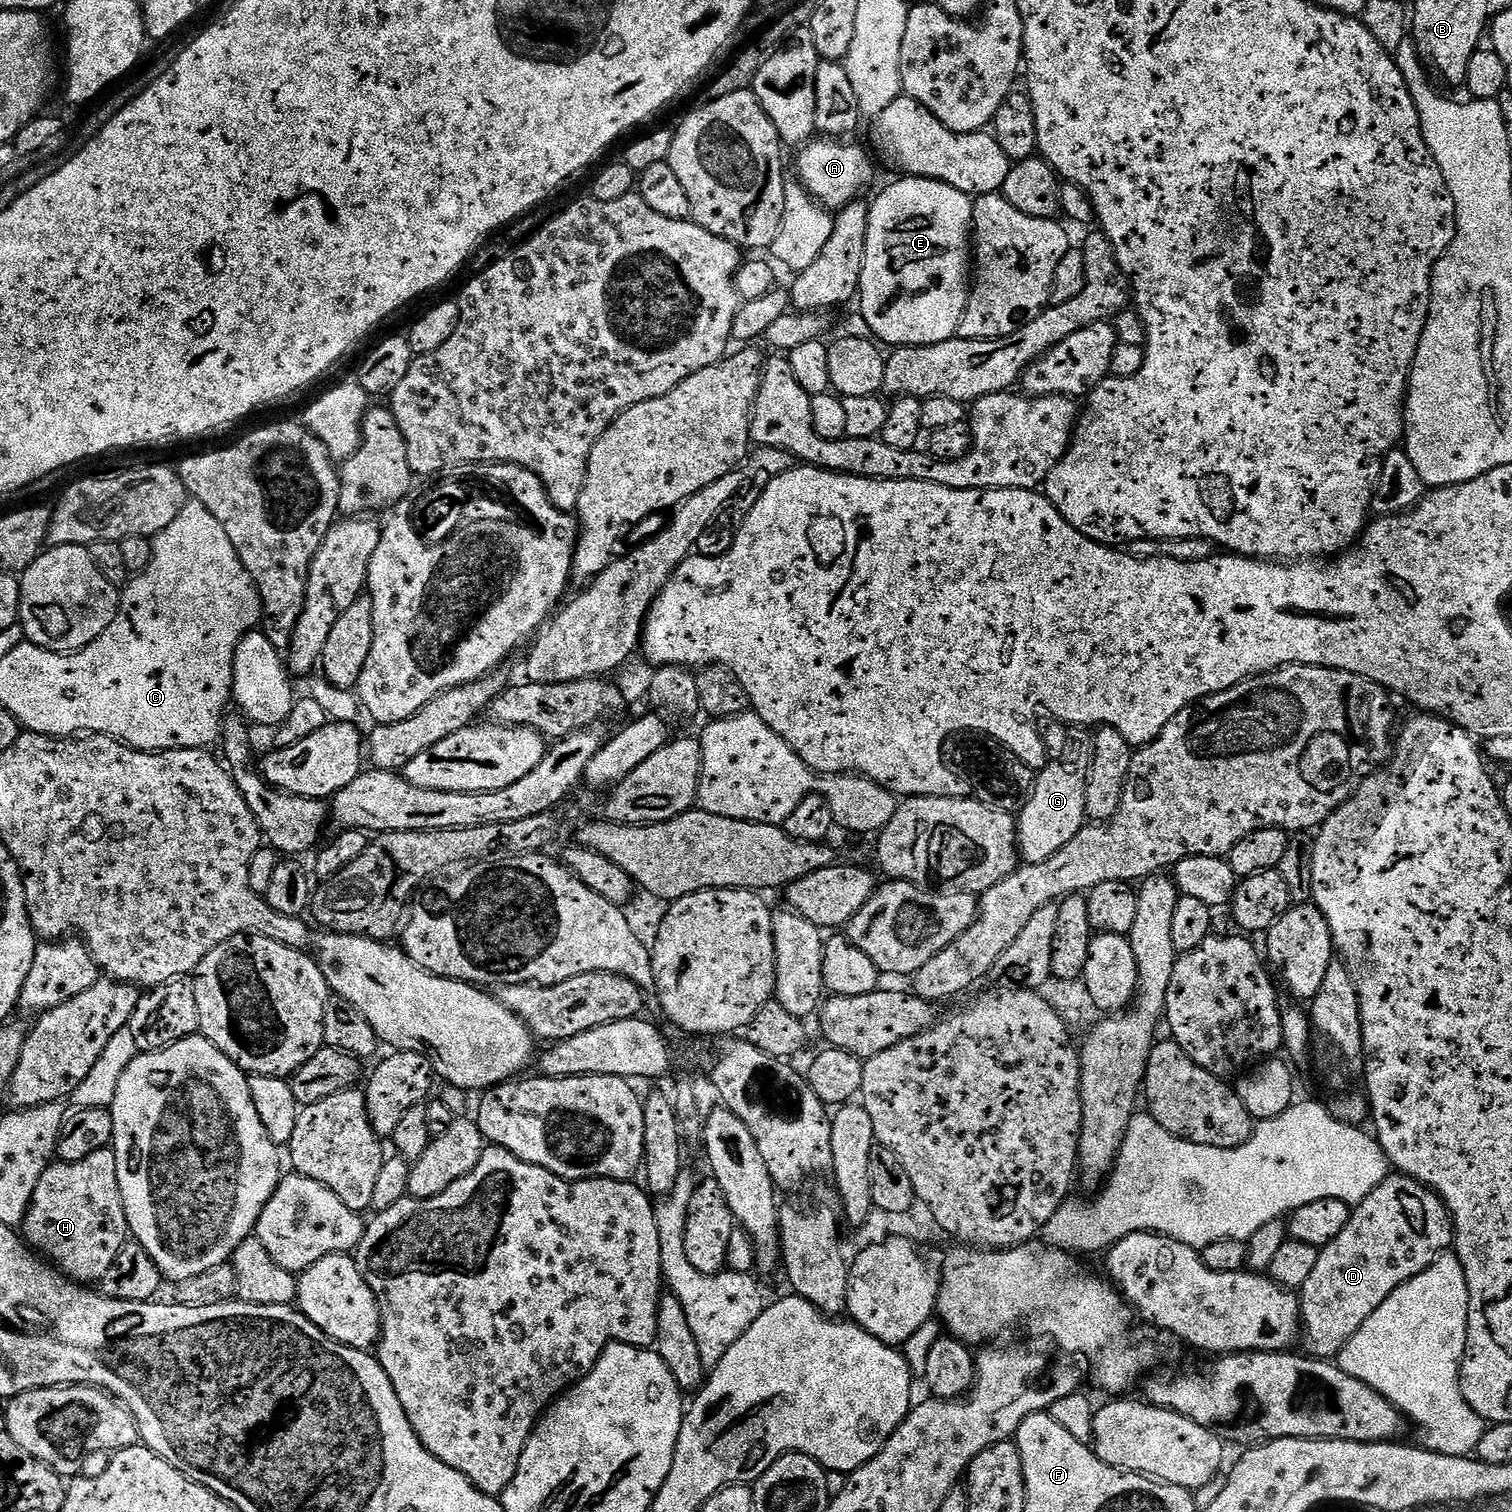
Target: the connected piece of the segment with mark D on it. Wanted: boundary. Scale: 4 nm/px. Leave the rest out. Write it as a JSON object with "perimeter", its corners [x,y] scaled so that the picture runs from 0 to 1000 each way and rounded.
{"perimeter":[[[919,776],[919,778],[909,786],[905,791],[902,792],[900,796],[894,799],[893,808],[890,808],[890,813],[882,819],[876,825],[873,826],[872,835],[866,845],[858,853],[860,858],[860,874],[861,876],[862,894],[868,898],[884,898],[893,885],[898,882],[898,880],[933,845],[940,843],[961,825],[962,813],[960,804],[958,798],[950,788],[938,783],[935,779]]]}

